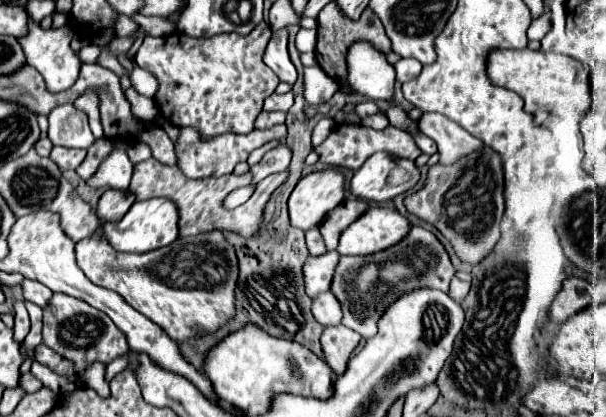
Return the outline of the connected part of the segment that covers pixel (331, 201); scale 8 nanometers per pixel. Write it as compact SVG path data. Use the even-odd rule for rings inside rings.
M335 169L303 175L287 201L291 225L303 231L317 227L323 217L343 201L343 183L343 173Z

